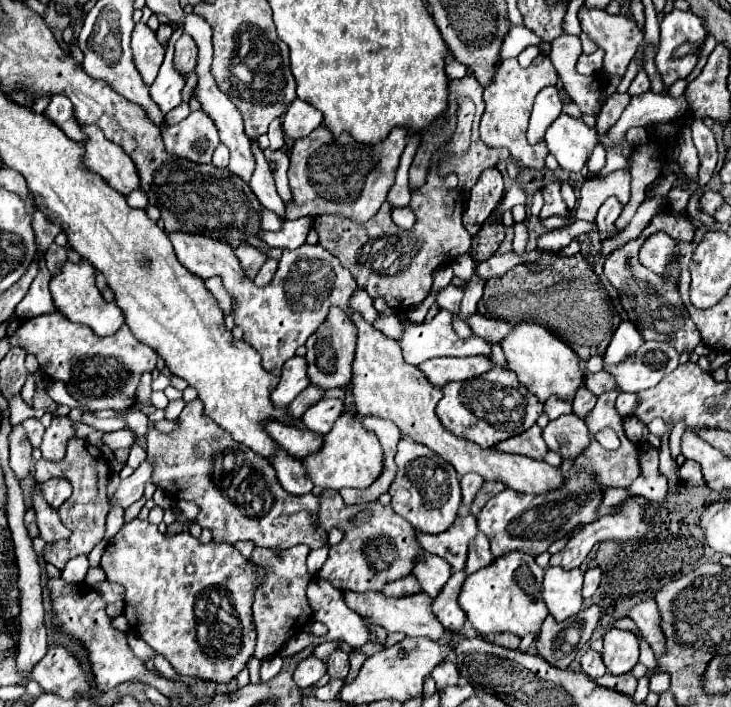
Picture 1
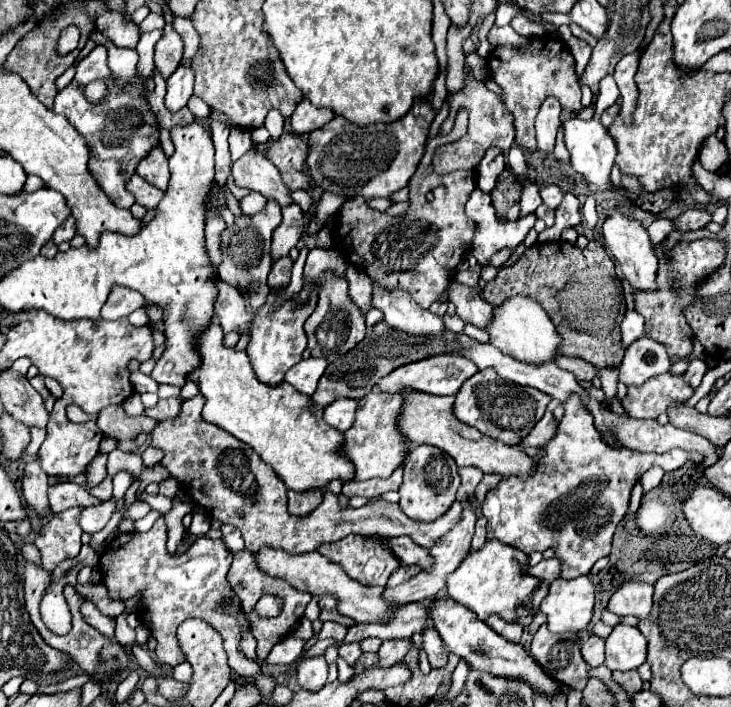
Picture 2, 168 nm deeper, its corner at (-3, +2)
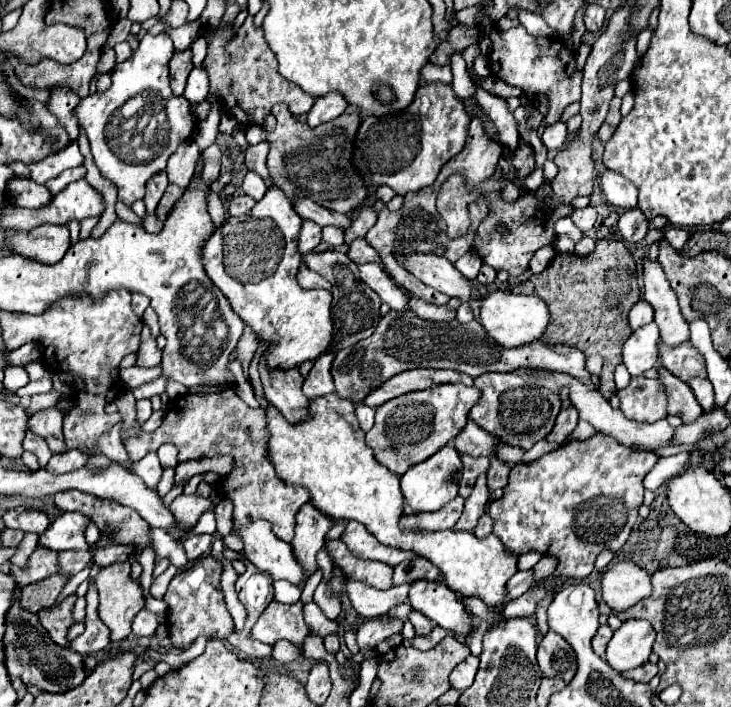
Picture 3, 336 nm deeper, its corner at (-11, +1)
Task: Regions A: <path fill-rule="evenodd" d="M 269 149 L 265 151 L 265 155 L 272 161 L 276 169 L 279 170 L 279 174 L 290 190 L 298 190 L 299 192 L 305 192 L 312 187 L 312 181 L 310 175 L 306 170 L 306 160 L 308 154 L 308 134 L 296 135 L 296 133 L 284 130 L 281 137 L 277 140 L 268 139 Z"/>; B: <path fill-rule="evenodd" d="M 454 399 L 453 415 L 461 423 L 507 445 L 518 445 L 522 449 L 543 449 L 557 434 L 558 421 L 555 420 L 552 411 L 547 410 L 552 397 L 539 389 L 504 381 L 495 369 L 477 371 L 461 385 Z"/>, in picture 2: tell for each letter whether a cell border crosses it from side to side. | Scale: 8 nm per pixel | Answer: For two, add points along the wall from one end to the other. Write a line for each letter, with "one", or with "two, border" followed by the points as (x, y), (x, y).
A: one
B: two, border (546, 409), (532, 427), (518, 444)

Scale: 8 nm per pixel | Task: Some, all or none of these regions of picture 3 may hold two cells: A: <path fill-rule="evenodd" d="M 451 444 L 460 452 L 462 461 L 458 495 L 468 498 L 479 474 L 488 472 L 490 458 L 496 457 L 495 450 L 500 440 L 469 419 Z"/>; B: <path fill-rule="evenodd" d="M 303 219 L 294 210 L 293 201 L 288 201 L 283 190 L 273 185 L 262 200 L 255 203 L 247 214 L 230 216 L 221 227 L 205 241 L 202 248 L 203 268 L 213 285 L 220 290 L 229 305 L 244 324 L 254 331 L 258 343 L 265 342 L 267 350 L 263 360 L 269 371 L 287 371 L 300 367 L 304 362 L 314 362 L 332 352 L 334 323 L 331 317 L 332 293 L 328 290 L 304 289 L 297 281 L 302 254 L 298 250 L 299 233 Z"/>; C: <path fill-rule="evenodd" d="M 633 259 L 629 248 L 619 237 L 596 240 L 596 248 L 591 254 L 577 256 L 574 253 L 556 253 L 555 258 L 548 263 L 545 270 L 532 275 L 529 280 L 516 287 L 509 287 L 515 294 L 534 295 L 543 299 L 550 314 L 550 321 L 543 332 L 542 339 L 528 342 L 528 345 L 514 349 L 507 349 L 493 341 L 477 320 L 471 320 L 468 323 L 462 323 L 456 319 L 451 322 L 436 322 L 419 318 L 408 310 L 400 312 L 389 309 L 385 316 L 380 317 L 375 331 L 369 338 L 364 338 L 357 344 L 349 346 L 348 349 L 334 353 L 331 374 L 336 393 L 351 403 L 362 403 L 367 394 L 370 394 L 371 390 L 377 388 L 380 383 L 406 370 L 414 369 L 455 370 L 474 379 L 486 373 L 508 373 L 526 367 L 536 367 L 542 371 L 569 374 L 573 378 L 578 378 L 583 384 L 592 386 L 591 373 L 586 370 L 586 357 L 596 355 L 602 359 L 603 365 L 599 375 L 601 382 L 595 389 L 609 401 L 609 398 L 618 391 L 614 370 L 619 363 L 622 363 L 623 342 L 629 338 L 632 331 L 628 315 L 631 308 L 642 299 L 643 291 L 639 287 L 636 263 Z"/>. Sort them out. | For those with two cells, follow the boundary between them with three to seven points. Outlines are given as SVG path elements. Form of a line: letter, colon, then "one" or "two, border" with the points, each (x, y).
A: two, border (460, 454), (468, 453), (472, 457), (487, 456), (489, 458)
B: one
C: two, border (541, 340), (550, 344), (565, 343), (578, 349), (585, 357)

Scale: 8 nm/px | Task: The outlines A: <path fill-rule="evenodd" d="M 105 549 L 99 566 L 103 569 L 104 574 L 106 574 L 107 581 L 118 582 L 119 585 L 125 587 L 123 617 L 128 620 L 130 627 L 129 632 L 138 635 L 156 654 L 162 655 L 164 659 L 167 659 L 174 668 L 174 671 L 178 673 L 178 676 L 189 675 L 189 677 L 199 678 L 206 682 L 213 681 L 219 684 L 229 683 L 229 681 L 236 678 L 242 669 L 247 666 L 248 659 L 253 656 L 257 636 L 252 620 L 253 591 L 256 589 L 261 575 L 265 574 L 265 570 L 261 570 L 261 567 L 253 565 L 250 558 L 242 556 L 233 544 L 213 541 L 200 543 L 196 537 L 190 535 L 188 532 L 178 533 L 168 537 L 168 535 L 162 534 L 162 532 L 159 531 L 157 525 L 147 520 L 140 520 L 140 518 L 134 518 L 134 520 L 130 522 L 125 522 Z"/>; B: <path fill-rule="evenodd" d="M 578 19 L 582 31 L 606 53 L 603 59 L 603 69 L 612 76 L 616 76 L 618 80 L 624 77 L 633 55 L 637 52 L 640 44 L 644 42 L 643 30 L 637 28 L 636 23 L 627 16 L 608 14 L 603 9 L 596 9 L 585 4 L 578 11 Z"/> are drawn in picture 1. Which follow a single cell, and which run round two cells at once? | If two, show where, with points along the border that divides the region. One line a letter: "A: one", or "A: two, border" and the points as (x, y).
A: one
B: one

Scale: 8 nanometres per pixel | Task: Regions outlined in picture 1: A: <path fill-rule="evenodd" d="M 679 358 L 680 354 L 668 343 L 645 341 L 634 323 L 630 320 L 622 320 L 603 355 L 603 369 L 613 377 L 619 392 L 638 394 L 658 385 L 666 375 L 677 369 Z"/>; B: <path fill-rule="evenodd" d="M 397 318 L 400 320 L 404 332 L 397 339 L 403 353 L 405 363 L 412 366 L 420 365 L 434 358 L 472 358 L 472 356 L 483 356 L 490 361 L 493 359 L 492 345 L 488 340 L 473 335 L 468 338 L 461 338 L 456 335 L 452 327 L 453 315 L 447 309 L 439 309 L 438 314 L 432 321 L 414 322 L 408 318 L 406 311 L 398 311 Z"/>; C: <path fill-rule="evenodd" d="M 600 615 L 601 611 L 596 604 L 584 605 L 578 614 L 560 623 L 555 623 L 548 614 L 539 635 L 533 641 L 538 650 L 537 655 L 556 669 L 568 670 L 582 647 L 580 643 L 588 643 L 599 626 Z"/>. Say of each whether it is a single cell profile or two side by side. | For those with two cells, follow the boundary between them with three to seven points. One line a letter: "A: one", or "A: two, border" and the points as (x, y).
A: two, border (645, 342), (625, 359), (604, 366)
B: one
C: one

